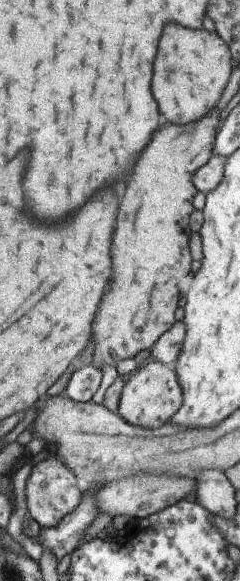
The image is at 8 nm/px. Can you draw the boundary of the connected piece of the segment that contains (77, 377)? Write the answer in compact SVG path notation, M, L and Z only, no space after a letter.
M89 365L78 368L71 374L65 396L77 403L90 402L99 390L102 382L102 371Z

